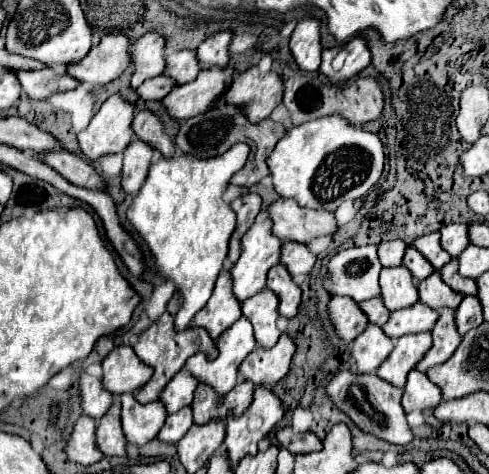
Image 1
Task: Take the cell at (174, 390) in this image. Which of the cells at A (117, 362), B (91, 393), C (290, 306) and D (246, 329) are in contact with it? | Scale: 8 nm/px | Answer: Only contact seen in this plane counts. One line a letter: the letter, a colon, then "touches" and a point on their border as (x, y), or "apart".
A: apart
B: apart
C: apart
D: touches (192, 375)

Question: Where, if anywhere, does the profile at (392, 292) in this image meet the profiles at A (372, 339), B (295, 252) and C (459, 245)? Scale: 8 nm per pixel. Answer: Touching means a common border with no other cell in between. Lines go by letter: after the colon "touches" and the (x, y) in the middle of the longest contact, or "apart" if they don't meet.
A: apart
B: apart
C: apart

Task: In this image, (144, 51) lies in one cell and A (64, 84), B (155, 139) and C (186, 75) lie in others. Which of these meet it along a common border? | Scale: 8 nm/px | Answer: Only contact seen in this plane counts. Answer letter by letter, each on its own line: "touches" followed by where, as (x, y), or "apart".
A: apart
B: apart
C: touches (165, 63)

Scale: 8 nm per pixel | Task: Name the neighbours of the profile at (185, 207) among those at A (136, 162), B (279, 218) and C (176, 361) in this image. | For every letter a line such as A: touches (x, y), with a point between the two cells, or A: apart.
A: touches (146, 176)
B: apart
C: touches (176, 314)

